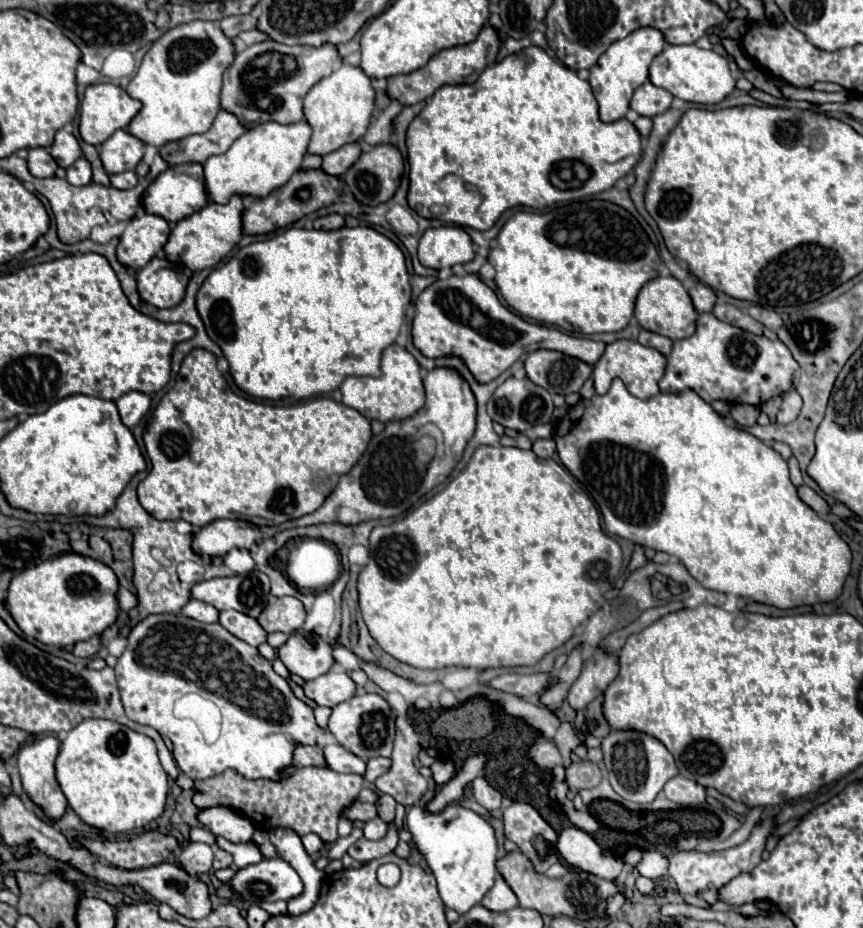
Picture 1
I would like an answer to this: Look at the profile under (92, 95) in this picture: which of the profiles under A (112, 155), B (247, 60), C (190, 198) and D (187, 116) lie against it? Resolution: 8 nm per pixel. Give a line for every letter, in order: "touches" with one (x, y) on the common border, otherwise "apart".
A: touches (111, 135)
B: apart
C: apart
D: touches (133, 99)

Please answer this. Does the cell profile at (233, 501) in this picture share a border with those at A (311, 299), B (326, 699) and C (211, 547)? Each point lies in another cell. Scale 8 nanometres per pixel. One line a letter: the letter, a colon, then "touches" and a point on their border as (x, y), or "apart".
A: touches (279, 402)
B: apart
C: touches (220, 519)

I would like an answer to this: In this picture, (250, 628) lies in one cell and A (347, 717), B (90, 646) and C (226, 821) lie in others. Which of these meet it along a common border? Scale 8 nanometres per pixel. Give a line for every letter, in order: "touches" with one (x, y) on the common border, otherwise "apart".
A: apart
B: apart
C: apart

